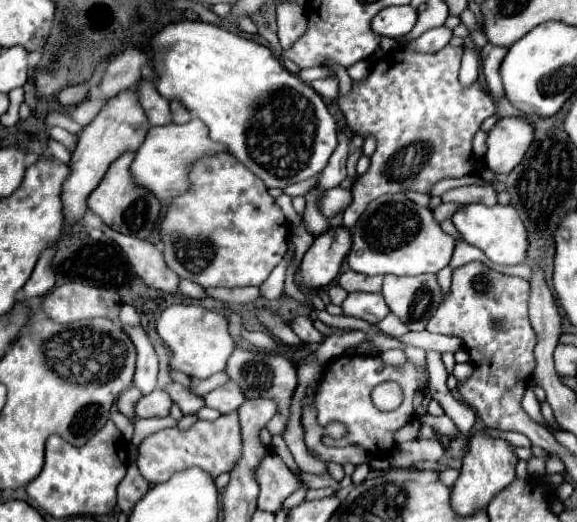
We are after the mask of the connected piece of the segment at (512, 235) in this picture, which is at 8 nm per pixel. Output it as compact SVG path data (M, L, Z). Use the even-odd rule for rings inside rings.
M462 205L452 215L452 223L460 231L462 239L486 253L488 259L500 265L520 265L526 259L528 251L528 235L522 219L518 217L516 209L512 205Z

